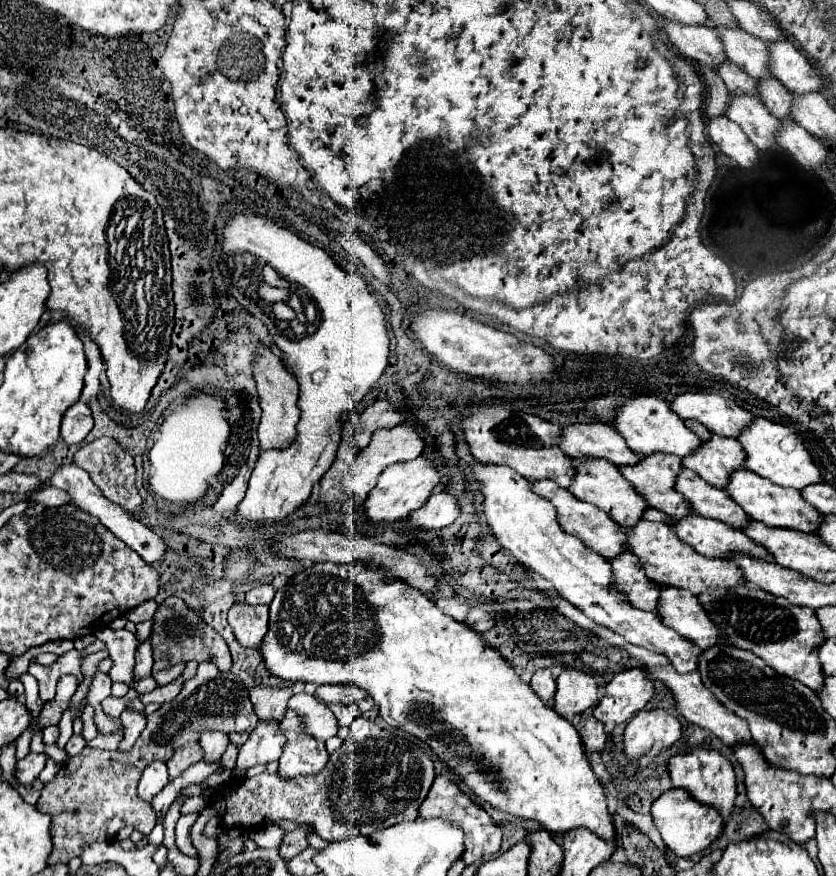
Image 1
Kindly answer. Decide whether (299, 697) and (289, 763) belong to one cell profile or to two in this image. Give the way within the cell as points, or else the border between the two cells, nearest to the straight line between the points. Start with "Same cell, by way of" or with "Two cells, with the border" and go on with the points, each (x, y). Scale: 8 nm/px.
Two cells, with the border (289, 709), (299, 716), (299, 721), (301, 721), (302, 732), (307, 737), (315, 738), (317, 741), (325, 741)

